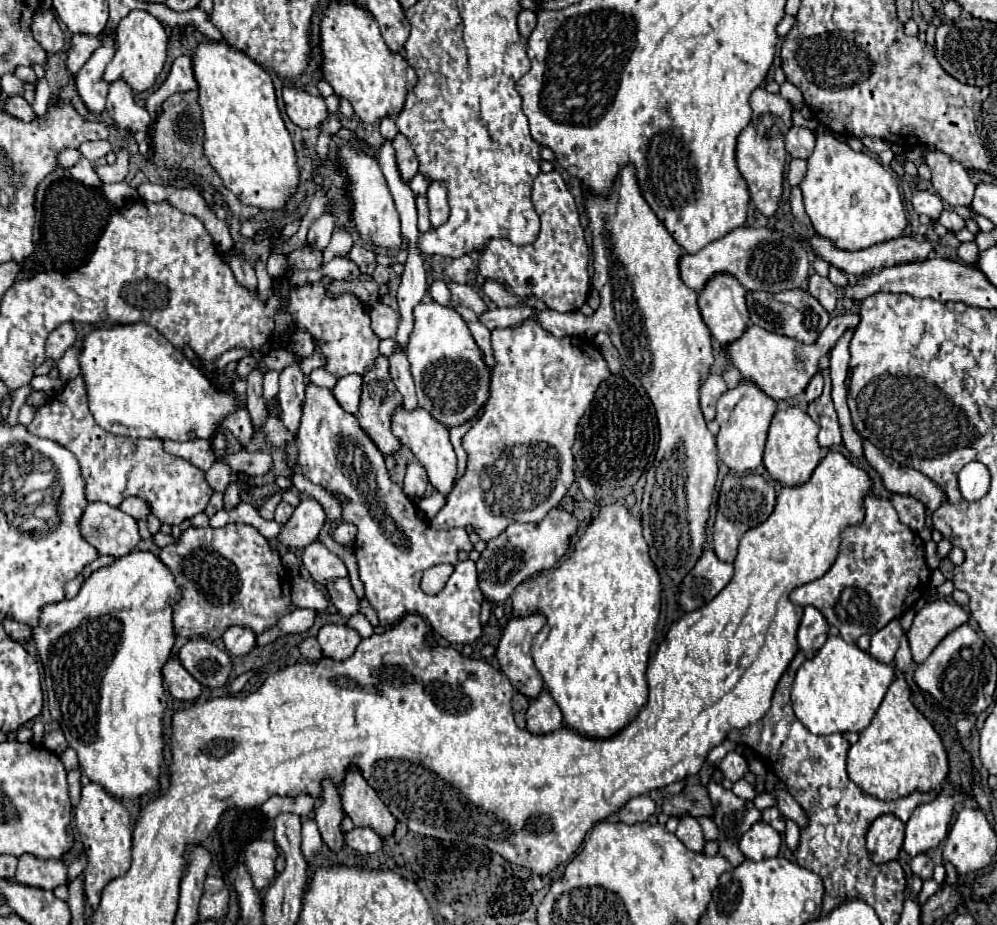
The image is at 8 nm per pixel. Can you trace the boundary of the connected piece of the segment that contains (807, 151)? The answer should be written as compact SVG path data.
M792 127L786 135L786 151L792 157L808 159L814 151L814 143L816 143L816 135L806 127Z

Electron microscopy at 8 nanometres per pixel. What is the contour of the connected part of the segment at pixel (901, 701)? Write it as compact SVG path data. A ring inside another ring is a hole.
M908 610L899 619L903 636L894 659L895 667L900 672L899 677L890 685L870 725L864 731L860 731L858 743L854 743L848 751L850 779L864 793L880 801L894 801L900 797L908 797L914 791L920 791L920 793L934 791L944 783L948 775L948 757L946 757L942 739L934 731L930 721L912 705L910 689L904 678L913 662L906 634L914 617L915 612Z

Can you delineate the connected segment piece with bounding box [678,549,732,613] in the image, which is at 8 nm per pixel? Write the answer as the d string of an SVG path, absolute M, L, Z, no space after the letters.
M710 549L702 553L694 569L684 577L678 605L682 611L690 613L710 603L732 579L732 565L720 561Z

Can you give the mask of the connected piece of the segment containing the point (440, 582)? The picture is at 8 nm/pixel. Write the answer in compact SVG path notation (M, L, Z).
M448 563L426 569L424 577L422 577L422 591L428 593L428 595L434 595L434 593L442 591L448 577L452 575L452 571L454 571L454 565L448 565Z

